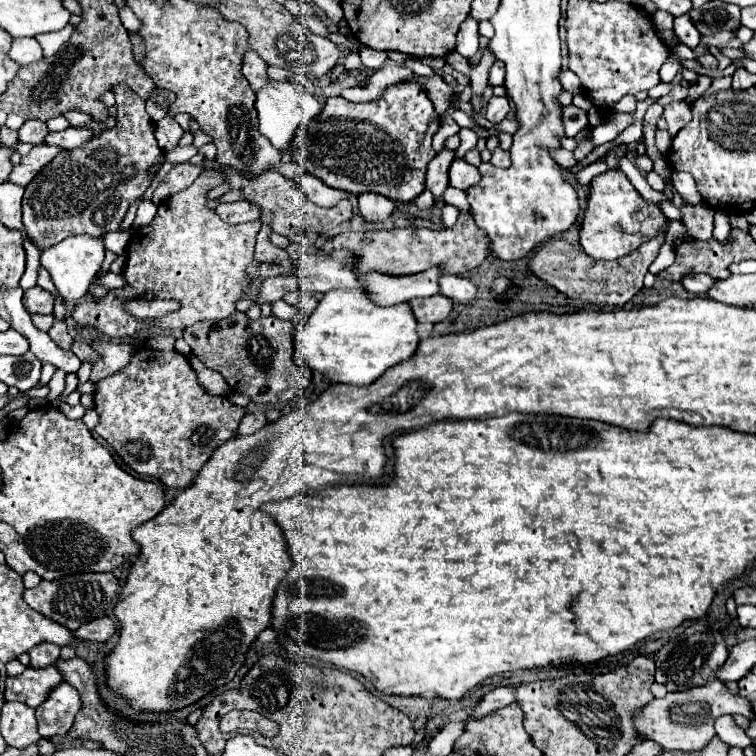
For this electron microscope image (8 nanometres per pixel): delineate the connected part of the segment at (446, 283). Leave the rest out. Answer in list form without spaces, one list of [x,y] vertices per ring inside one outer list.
[[[444,274],[440,280],[438,280],[438,286],[440,286],[440,294],[450,298],[452,302],[462,302],[462,304],[468,304],[468,300],[472,300],[476,296],[476,286],[462,278],[462,276],[454,276],[454,274]]]

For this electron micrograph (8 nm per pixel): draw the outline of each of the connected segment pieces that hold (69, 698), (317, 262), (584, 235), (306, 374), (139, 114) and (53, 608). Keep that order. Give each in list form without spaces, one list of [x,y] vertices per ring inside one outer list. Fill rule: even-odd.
[[[62,682],[50,690],[50,696],[38,706],[38,732],[44,738],[50,736],[64,736],[72,724],[74,716],[80,710],[80,696],[70,688],[70,684]]]
[[[316,250],[313,256],[307,253],[301,254],[296,265],[295,275],[298,278],[298,286],[300,289],[300,300],[298,300],[298,304],[296,304],[296,310],[298,310],[296,318],[300,318],[300,320],[302,320],[302,318],[306,320],[306,318],[314,312],[314,308],[316,308],[316,304],[318,304],[318,300],[316,300],[312,294],[328,292],[328,290],[338,290],[338,288],[360,288],[360,282],[358,282],[358,276],[356,276],[356,254],[352,254],[352,252],[348,252],[348,250],[338,250],[337,254],[333,253],[329,256],[321,256],[320,250]]]
[[[608,168],[590,182],[588,204],[580,226],[580,246],[594,260],[616,260],[630,254],[640,244],[656,236],[666,224],[666,216],[630,184],[620,168]]]
[[[232,312],[224,320],[204,320],[184,330],[184,340],[200,362],[224,376],[232,392],[246,394],[256,404],[280,404],[312,384],[312,372],[294,364],[294,324],[274,316],[250,320],[242,312]]]
[[[122,82],[114,84],[110,90],[114,92],[114,98],[116,98],[116,126],[100,134],[94,134],[88,142],[84,142],[74,150],[64,150],[62,154],[58,154],[24,188],[24,198],[22,198],[24,230],[40,250],[50,248],[50,244],[56,244],[66,236],[84,232],[100,238],[106,232],[118,230],[130,204],[136,198],[140,198],[150,186],[152,166],[164,160],[164,152],[154,138],[154,122],[144,110],[144,100]]]
[[[94,572],[94,574],[74,574],[74,576],[66,576],[52,582],[42,580],[36,588],[24,590],[24,600],[32,610],[40,612],[42,616],[74,632],[76,628],[80,628],[82,624],[94,618],[110,616],[110,612],[114,610],[114,604],[118,602],[118,594],[120,594],[120,584],[110,572],[108,574]]]

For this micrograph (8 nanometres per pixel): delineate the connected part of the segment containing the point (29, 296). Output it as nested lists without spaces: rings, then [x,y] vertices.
[[[34,286],[24,292],[22,304],[28,314],[52,314],[54,312],[54,296],[42,290],[40,286]]]

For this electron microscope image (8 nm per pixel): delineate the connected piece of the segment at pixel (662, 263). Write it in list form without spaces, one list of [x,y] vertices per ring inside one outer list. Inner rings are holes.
[[[664,243],[658,253],[658,258],[652,262],[649,267],[649,272],[657,275],[662,270],[672,265],[675,261],[675,250],[673,247]]]

